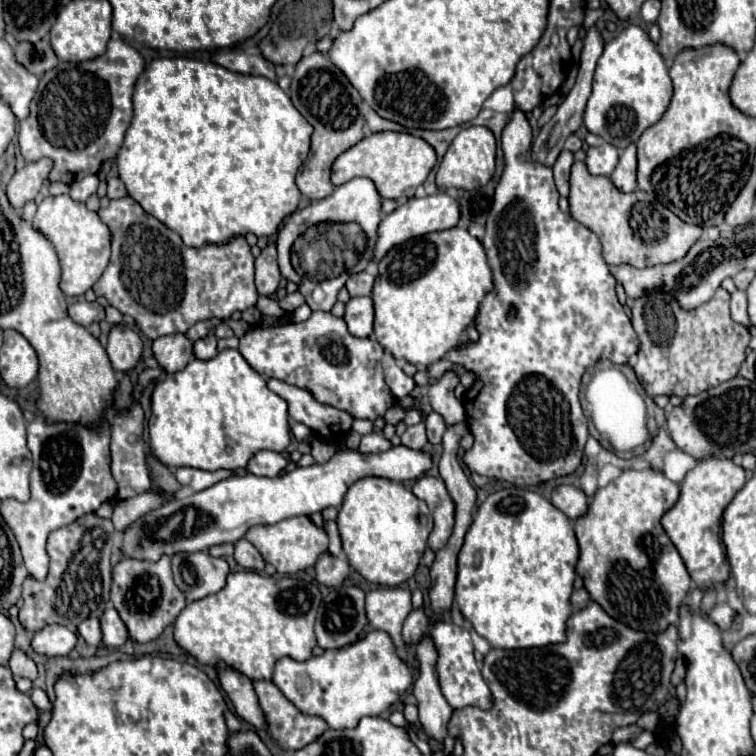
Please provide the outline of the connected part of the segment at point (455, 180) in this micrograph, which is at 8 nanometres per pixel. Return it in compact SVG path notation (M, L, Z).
M467 127L453 139L447 149L439 169L437 169L437 187L441 189L479 189L489 183L495 173L495 137L487 127Z

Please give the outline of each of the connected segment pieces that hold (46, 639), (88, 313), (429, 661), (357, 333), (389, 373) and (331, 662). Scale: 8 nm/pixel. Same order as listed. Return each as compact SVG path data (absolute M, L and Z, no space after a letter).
M47 625L45 629L37 631L31 647L37 655L43 657L57 657L57 655L67 655L77 643L77 635L69 631L63 625Z
M77 301L69 307L69 317L83 325L83 327L89 327L91 323L95 321L103 321L105 319L105 313L103 313L103 307L99 303L89 303L89 301Z
M423 635L417 643L417 661L419 677L413 685L413 695L419 707L419 721L429 737L443 741L447 737L447 723L453 709L439 687L437 651L429 635Z
M371 297L349 299L343 319L353 337L371 337L373 335L373 319L375 319Z
M385 353L383 357L383 371L385 371L385 380L396 399L406 397L416 386L413 378L407 377L401 371L401 367L395 363L395 357L391 353Z
M371 631L347 647L323 651L323 655L303 663L289 657L281 659L275 667L273 683L303 713L323 717L333 729L349 729L365 715L387 711L411 687L413 677L409 665L397 655L391 637L385 631Z

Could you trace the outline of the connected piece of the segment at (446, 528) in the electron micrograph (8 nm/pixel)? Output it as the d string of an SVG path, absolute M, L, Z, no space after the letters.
M429 473L421 475L413 489L411 489L419 499L423 499L427 503L427 507L431 509L431 515L433 515L433 521L435 521L435 527L429 535L429 549L433 549L435 553L439 549L445 547L445 543L449 541L451 537L451 531L453 531L453 515L455 515L455 505L445 489L445 483Z

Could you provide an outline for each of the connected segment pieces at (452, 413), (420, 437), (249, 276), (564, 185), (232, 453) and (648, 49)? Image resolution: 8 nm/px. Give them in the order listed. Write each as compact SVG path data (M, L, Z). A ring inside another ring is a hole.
M445 373L435 385L429 387L429 401L435 413L443 415L445 425L451 427L455 423L463 423L465 421L465 411L461 401L455 399L453 395L453 387L459 383L459 377L455 373Z
M421 421L419 425L413 425L413 427L407 427L405 433L401 435L401 443L405 447L411 447L411 449L421 449L427 445L427 437L425 437L425 423Z
M131 197L113 199L107 209L99 209L99 217L111 231L111 261L93 291L105 297L109 305L119 309L123 315L131 315L149 339L171 333L187 333L187 329L197 321L213 317L229 319L233 311L245 311L257 303L253 255L245 237L237 237L227 245L205 245L201 249L187 247L175 231L165 227L153 215L145 215L143 207Z
M561 151L561 155L557 157L555 165L553 165L553 177L555 177L555 185L557 185L557 191L567 197L569 195L569 171L571 171L571 165L573 165L575 157L571 151Z
M225 349L219 351L213 359L201 361L201 359L193 359L183 371L177 373L169 373L163 381L157 381L151 393L151 419L149 419L149 437L151 437L151 451L153 455L167 467L195 467L195 469L205 469L205 471L217 471L217 469L245 469L251 455L255 455L261 449L269 449L269 451L285 451L285 447L289 445L289 417L287 417L287 403L275 395L273 391L267 389L265 377L261 377L245 359L237 349Z
M629 25L605 45L603 55L597 61L593 93L587 101L583 123L589 133L603 137L617 149L625 149L627 145L637 143L641 133L665 115L671 95L673 85L663 57L641 27Z

